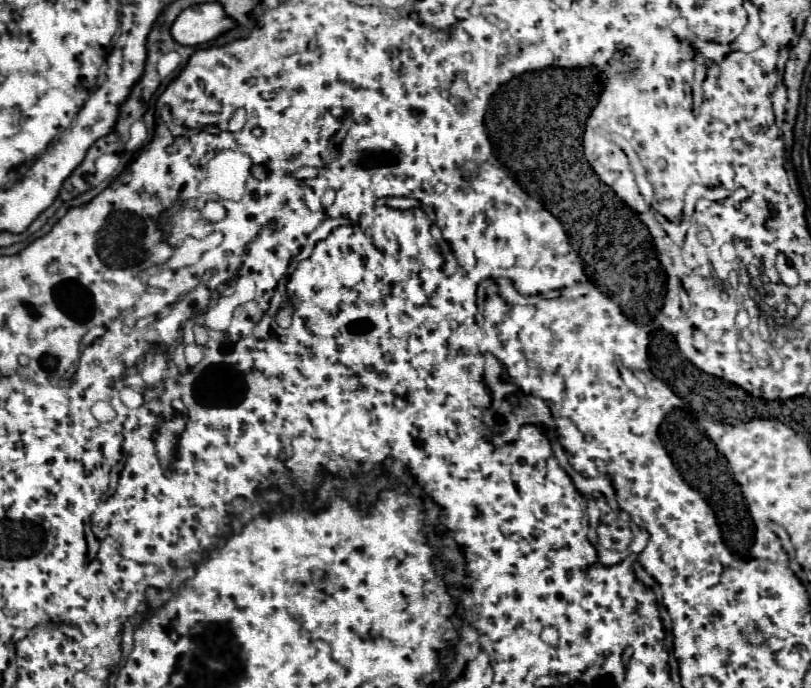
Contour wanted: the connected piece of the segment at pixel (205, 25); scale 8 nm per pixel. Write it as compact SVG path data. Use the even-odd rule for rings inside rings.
M197 4L185 8L171 24L171 36L183 46L197 46L233 28L235 22L221 12L221 4Z

